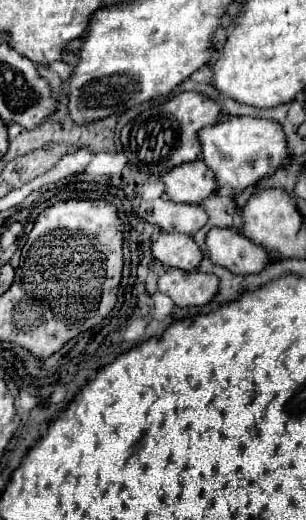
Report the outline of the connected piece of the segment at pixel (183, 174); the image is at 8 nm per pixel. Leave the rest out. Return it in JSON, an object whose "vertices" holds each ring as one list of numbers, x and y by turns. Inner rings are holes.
{"vertices":[[201,160,171,168,161,176,161,182,165,186,165,194,173,202,201,204,201,200,215,192,213,174,205,168]]}

